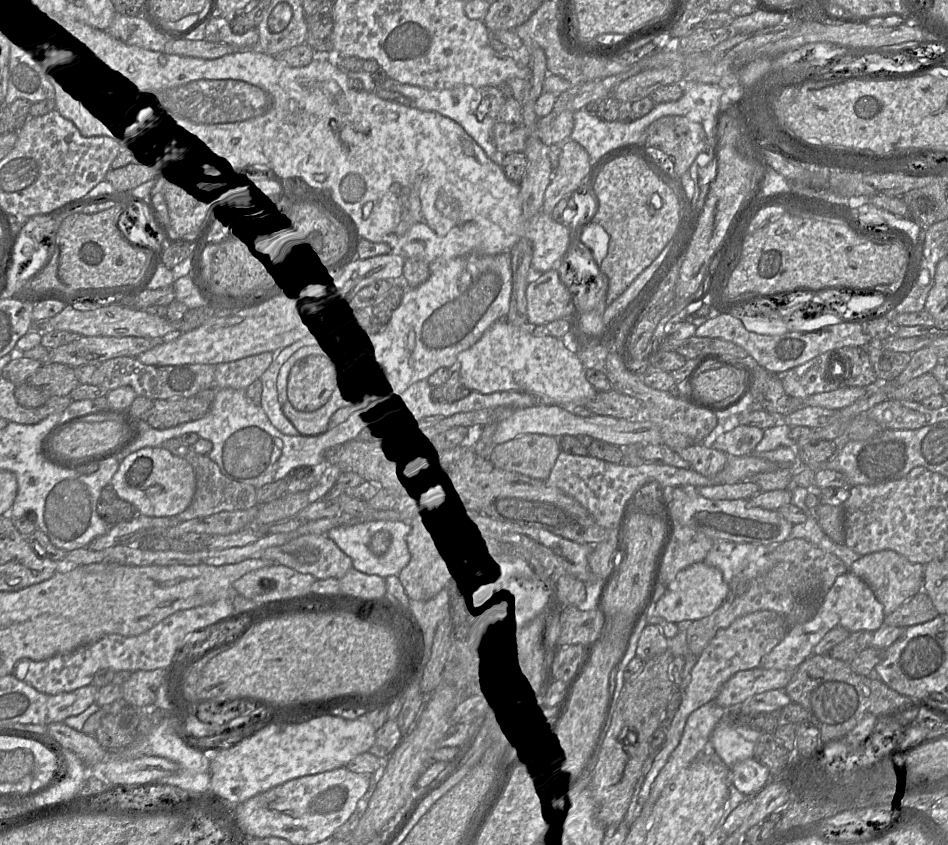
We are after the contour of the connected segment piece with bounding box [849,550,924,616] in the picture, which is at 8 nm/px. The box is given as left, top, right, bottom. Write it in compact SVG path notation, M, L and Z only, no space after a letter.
M892 550L864 555L851 565L849 571L871 588L883 606L884 616L888 616L914 595L923 591L924 565L910 562Z

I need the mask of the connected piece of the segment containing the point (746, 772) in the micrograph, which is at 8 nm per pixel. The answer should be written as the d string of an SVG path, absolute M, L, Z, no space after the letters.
M748 758L732 766L729 781L741 794L753 797L770 781L770 773L757 759Z

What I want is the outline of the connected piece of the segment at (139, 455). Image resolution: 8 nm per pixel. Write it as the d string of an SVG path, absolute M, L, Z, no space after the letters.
M145 447L127 455L120 462L111 485L117 497L134 505L141 515L176 516L191 504L196 491L196 476L186 460L163 447Z

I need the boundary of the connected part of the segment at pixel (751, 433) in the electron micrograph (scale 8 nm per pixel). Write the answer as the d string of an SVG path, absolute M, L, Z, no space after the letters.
M739 425L717 436L712 447L723 451L729 457L752 455L756 445L762 440L763 433L761 428Z

